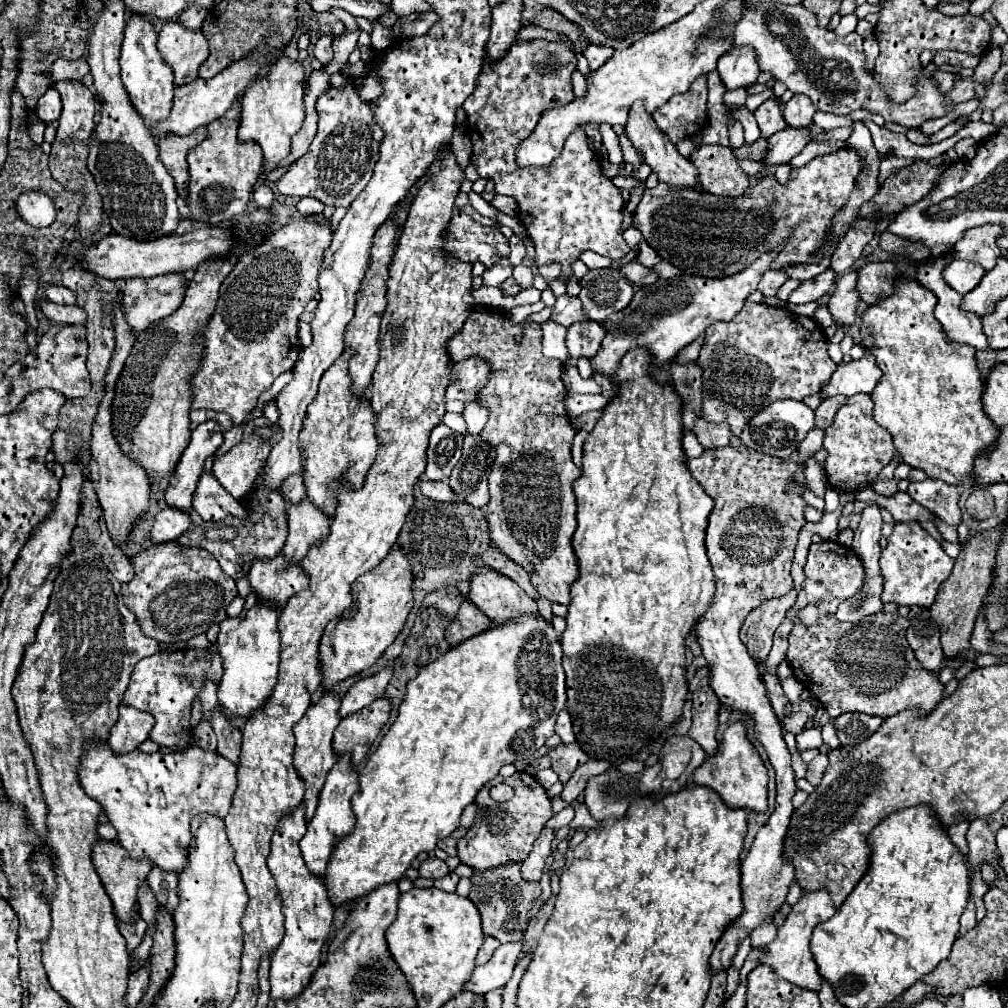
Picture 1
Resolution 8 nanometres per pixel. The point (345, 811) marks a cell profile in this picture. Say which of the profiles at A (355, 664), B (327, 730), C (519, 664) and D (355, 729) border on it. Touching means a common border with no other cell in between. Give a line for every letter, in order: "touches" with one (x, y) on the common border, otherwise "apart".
A: apart
B: touches (321, 789)
C: touches (354, 822)
D: touches (349, 759)

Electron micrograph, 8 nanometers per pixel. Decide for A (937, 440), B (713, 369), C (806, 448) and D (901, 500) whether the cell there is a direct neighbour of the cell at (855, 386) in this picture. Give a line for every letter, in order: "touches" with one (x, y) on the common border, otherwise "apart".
A: touches (878, 367)
B: touches (828, 378)
C: apart
D: apart

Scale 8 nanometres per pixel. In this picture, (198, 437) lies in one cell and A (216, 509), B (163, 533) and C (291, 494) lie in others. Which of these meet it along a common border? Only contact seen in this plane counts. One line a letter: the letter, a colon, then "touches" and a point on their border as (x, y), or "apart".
A: touches (196, 488)
B: touches (178, 509)
C: apart

